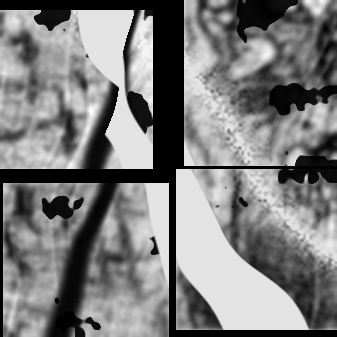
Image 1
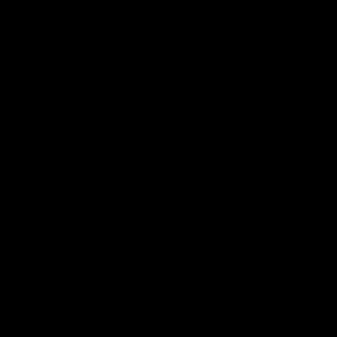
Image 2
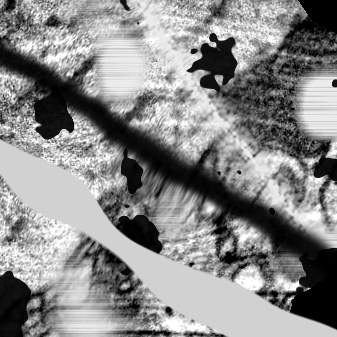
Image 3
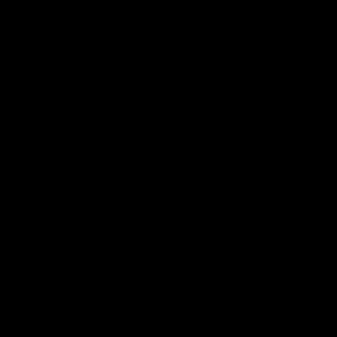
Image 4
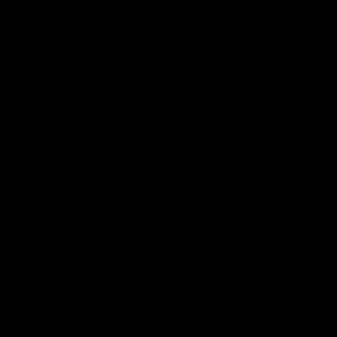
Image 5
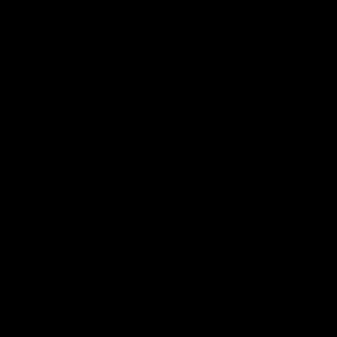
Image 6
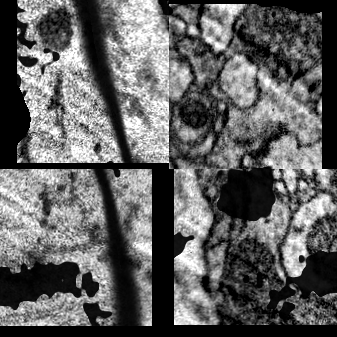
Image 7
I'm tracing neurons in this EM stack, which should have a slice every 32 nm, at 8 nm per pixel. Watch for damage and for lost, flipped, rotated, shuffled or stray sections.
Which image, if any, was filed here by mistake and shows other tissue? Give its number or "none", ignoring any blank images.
none

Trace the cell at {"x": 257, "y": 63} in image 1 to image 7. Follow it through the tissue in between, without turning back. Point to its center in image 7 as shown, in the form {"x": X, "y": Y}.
{"x": 178, "y": 77}

